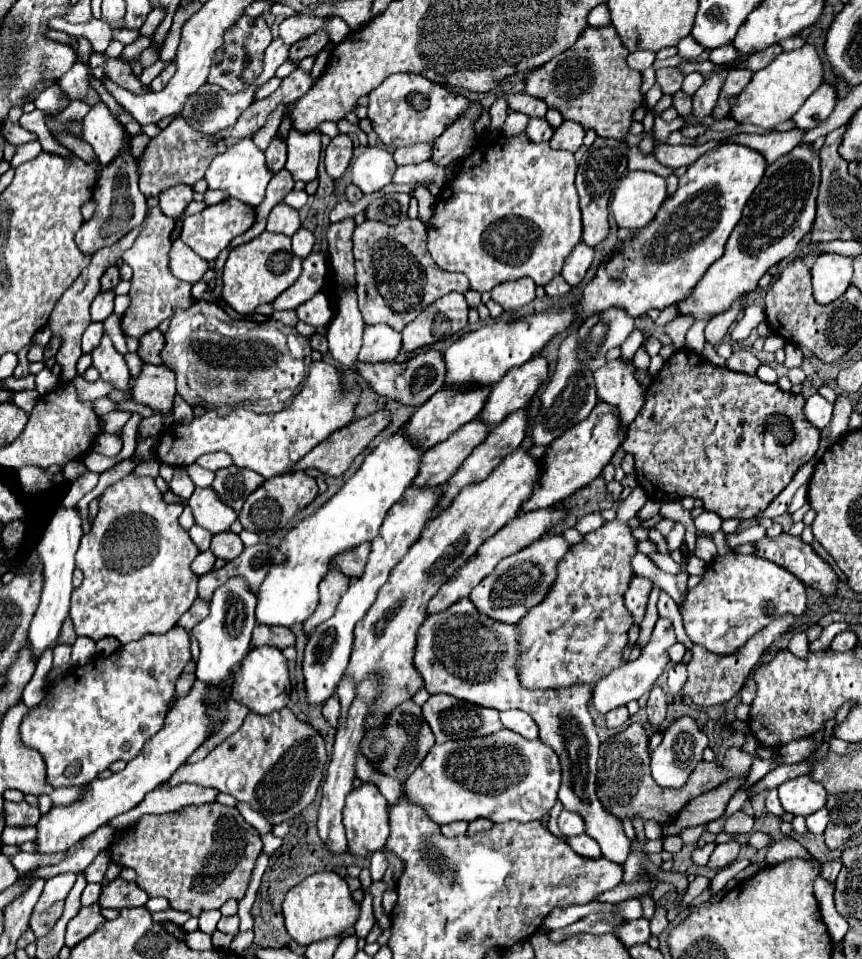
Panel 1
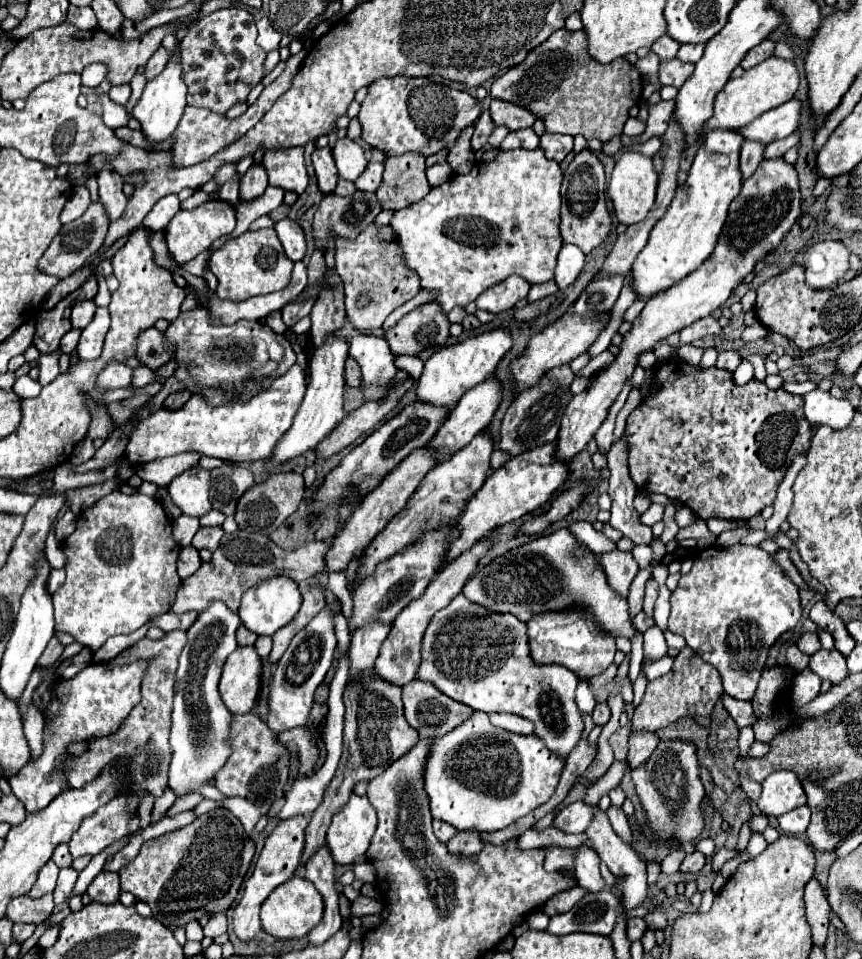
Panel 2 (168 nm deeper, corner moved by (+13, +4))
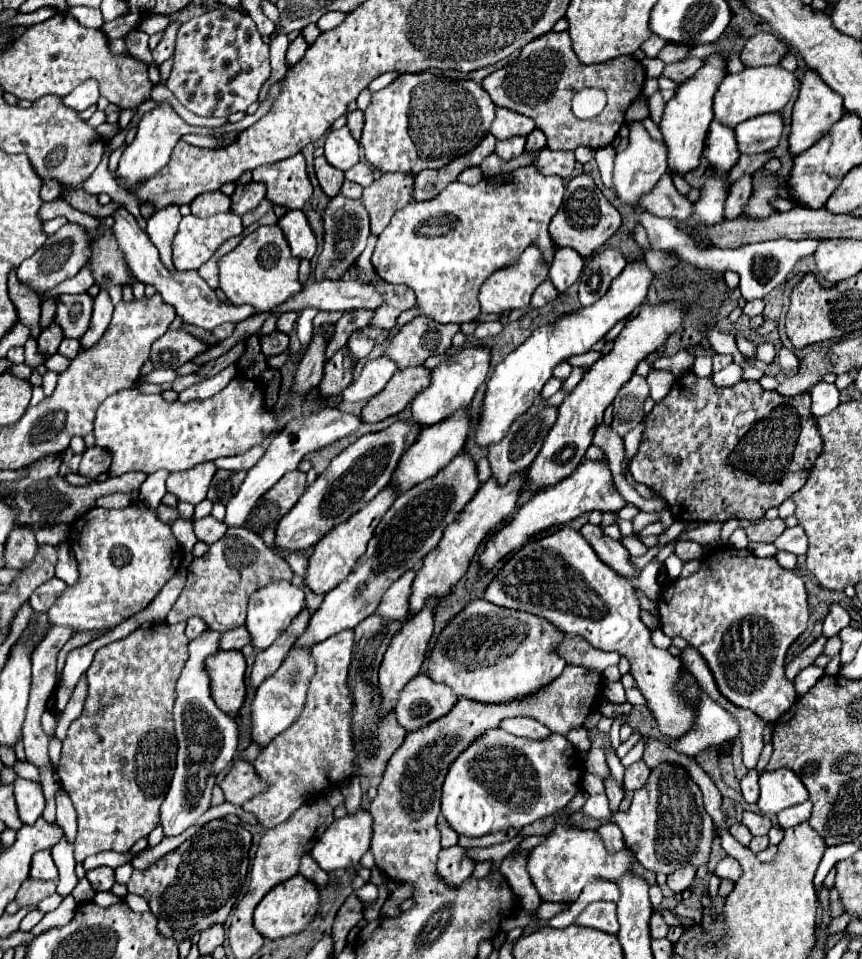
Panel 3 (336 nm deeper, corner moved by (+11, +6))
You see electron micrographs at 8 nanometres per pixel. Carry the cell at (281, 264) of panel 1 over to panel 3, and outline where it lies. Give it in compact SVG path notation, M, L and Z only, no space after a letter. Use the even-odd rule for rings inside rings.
M262 225L246 235L236 249L218 259L220 289L226 293L230 303L250 303L256 311L266 311L300 291L298 263L300 261L290 255L282 229L278 225Z

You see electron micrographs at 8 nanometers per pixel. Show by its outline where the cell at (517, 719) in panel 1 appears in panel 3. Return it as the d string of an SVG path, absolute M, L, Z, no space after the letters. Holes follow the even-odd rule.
M510 717L500 723L500 729L518 735L518 737L528 737L528 739L544 739L550 735L548 727L532 717Z

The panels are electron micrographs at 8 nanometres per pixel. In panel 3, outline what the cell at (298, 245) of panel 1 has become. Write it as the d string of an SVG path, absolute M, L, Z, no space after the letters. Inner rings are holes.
M288 211L282 219L278 219L280 229L286 235L286 241L292 249L292 255L298 259L312 259L316 253L316 237L304 217L302 211Z

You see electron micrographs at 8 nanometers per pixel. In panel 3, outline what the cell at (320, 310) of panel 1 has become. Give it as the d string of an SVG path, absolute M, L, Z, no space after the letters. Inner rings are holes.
M284 313L280 319L278 319L278 331L282 331L282 333L290 333L292 329L294 329L294 323L296 323L296 319L298 319L298 313Z

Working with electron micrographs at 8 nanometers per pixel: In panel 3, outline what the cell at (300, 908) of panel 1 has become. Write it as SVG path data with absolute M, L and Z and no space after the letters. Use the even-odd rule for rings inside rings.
M294 875L288 879L288 883L280 883L280 887L274 887L264 897L264 903L256 907L254 911L254 927L264 935L266 939L282 939L296 933L302 933L318 913L320 905L320 889L310 879L304 879L302 875Z

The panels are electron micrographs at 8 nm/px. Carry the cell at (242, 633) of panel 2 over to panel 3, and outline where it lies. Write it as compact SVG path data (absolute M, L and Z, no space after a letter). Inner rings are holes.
M242 625L242 627L236 627L236 629L222 633L220 649L242 649L248 643L250 643L250 631Z

